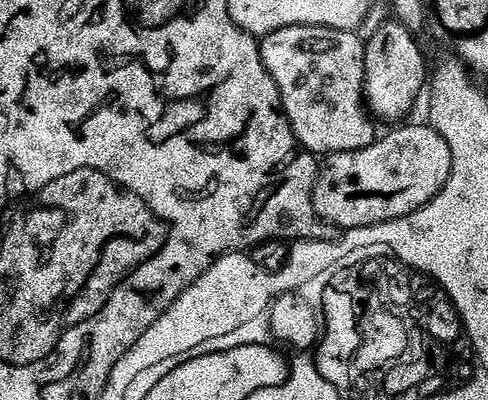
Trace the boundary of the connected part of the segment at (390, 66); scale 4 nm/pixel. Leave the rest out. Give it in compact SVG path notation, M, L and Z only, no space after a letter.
M386 19L379 31L365 41L365 104L378 122L404 122L408 118L405 116L416 107L421 92L422 97L426 92L425 53L417 41L414 33L396 19Z

